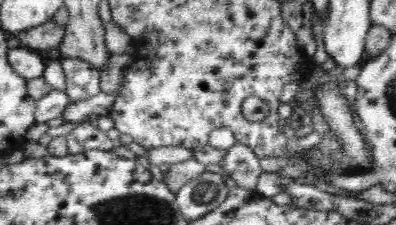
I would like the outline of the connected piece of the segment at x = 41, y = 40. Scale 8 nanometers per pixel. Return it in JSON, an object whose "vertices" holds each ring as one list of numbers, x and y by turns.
{"vertices":[[51,20,34,29,22,31,22,33,16,34,16,37,23,49,31,48,41,52,53,50,54,54,57,54,58,45,64,35,65,27,63,28]]}

